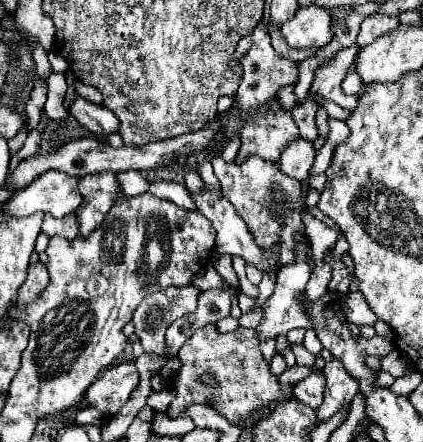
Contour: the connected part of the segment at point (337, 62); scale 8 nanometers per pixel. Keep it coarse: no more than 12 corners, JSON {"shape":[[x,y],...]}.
{"shape":[[357,49],[337,51],[329,65],[315,71],[309,99],[329,99],[347,109],[359,95],[345,95],[341,81]]}

